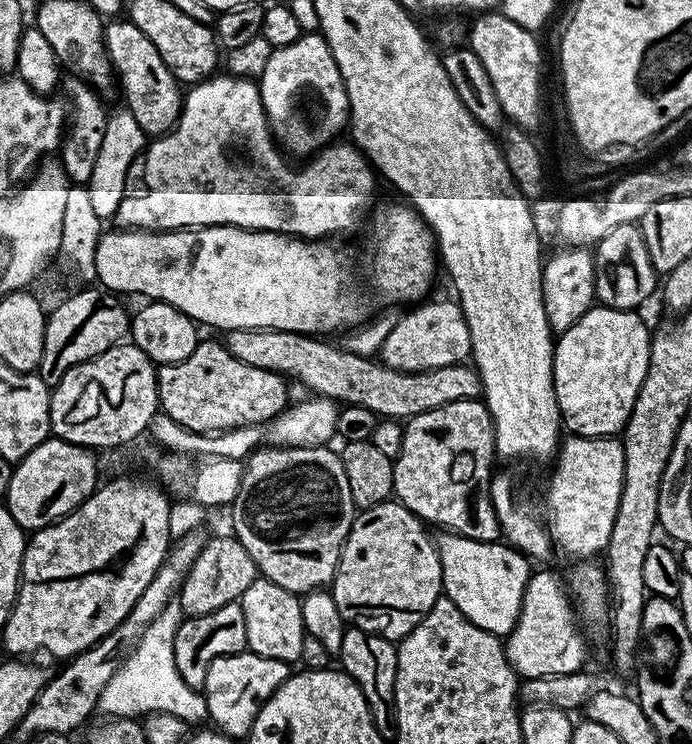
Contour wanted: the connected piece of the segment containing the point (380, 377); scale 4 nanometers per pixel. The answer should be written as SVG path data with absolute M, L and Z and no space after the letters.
M233 328L225 336L228 337L223 337L222 343L228 347L234 358L238 358L238 362L246 362L246 366L258 366L262 370L278 372L290 378L294 376L309 388L309 393L339 402L341 405L366 406L366 410L370 410L377 418L391 418L404 422L418 414L438 410L438 406L446 406L459 400L478 400L482 396L480 374L468 362L442 366L441 369L426 370L422 373L402 373L375 359L348 353L335 343L326 344L320 341L323 339L301 332L283 332L273 328Z

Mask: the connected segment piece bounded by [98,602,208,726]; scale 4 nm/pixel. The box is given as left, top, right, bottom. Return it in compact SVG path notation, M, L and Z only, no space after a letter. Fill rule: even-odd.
M171 602L150 622L136 649L125 658L110 682L106 682L98 705L101 713L111 717L144 718L153 712L165 712L182 718L190 726L200 726L196 724L208 720L208 704L203 695L182 682L182 674L178 674L178 666L174 664L174 638L181 619L179 603Z

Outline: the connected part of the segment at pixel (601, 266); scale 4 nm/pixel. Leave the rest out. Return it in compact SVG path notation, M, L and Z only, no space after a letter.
M639 223L615 227L594 248L596 264L595 299L603 307L617 308L623 312L639 309L658 288L658 273L650 262L650 250L646 250Z

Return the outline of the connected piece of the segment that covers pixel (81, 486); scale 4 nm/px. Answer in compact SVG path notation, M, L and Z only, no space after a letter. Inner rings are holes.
M55 438L34 446L34 450L30 450L30 454L26 454L26 458L12 470L6 507L14 522L18 522L18 526L25 530L35 530L70 515L98 487L101 477L96 469L95 455L97 453L91 447Z

